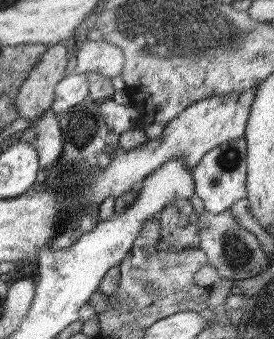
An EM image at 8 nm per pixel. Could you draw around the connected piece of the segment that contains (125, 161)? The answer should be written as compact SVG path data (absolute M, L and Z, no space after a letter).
M257 86L232 96L211 96L185 108L175 120L167 124L160 137L147 140L139 147L130 150L119 149L116 156L107 165L105 171L93 173L84 189L84 205L102 205L108 197L119 197L142 183L153 172L161 169L165 163L174 159L182 159L185 168L191 171L197 163L204 159L206 153L240 139L246 135L246 128L255 100Z

